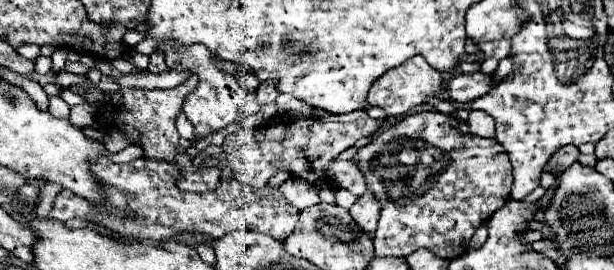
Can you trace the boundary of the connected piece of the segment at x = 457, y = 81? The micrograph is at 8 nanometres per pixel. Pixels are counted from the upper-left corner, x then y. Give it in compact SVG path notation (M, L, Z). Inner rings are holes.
M481 72L473 74L454 74L446 80L446 92L456 102L470 102L480 94L487 94L495 85L491 85L493 74L485 75Z

